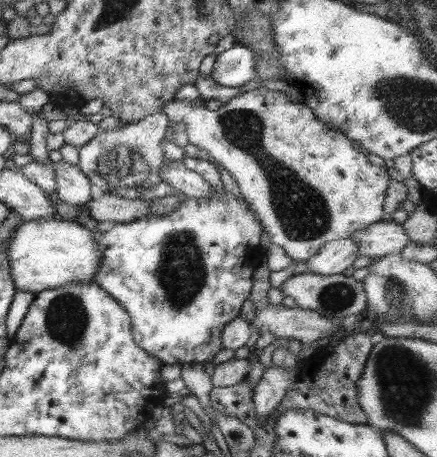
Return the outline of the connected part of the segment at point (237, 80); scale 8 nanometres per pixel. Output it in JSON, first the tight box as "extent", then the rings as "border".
{"extent":[209,43,257,88],"border":[[[234,43],[215,58],[209,79],[219,86],[239,88],[257,78],[254,70],[254,52]]]}

